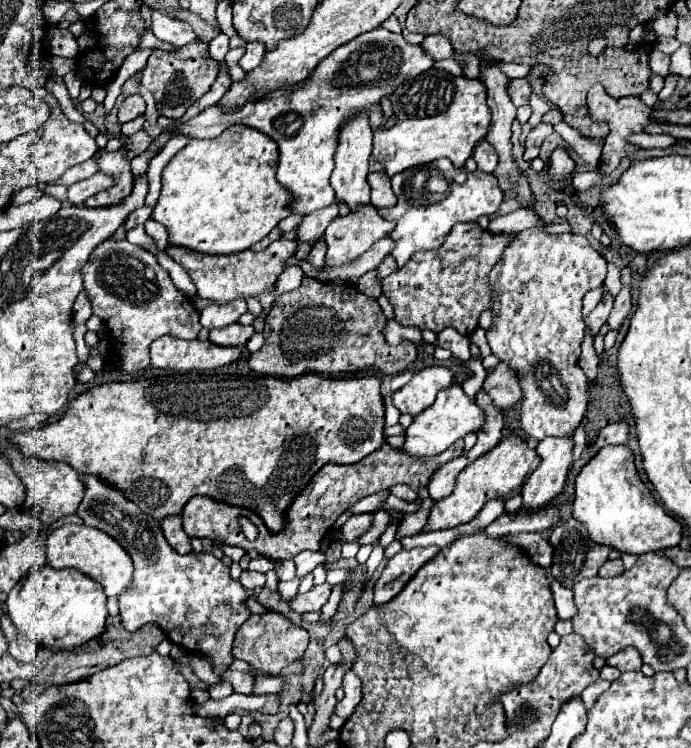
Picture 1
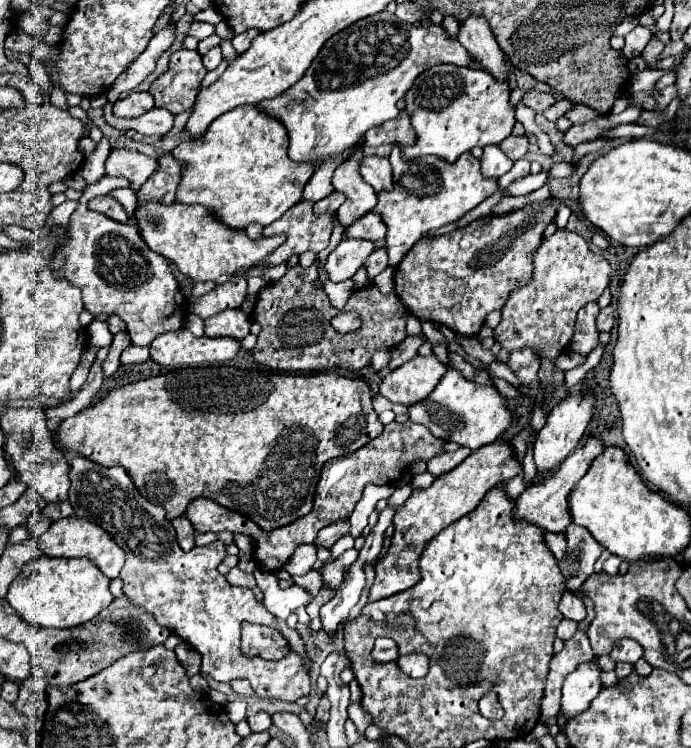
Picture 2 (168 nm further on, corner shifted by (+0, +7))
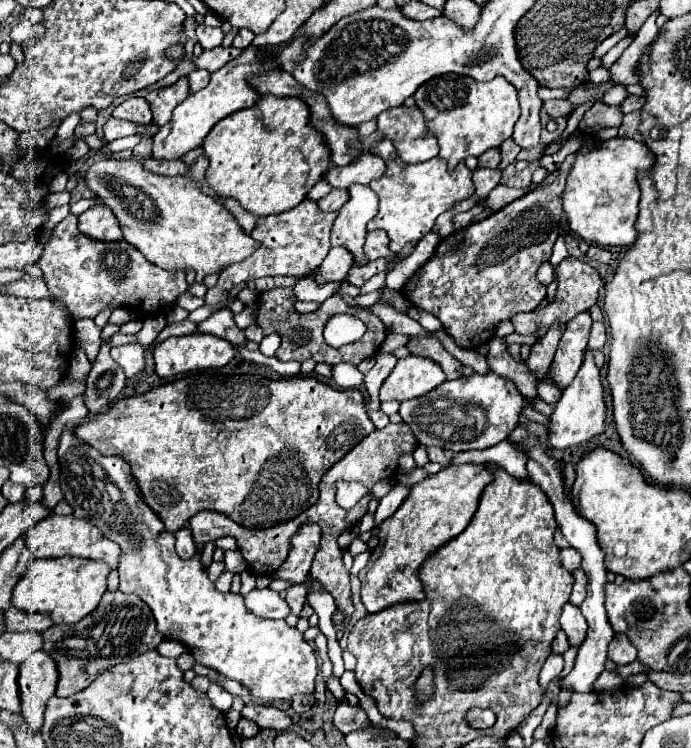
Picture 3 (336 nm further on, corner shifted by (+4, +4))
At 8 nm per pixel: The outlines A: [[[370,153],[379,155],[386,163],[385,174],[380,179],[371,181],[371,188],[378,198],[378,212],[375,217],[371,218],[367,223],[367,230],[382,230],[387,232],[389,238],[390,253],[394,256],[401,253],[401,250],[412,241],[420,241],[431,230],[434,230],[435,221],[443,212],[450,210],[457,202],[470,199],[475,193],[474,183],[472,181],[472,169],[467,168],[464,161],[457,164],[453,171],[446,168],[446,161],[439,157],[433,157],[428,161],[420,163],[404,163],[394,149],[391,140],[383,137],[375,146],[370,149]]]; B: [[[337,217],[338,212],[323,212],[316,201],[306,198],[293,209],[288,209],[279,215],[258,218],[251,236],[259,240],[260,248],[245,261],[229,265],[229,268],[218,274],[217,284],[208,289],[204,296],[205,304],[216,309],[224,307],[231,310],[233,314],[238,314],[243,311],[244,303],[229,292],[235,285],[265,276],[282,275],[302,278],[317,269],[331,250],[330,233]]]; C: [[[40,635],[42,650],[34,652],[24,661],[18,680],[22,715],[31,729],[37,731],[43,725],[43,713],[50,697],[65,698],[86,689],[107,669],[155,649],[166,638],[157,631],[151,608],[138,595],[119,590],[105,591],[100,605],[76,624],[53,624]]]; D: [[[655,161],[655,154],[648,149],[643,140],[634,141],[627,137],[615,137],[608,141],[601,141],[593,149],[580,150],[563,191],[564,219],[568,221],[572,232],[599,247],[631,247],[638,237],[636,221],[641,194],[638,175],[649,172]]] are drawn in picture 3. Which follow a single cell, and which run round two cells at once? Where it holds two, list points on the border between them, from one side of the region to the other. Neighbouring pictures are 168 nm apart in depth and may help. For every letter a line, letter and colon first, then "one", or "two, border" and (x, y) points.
A: one
B: one
C: two, border (42, 650), (48, 654), (56, 666), (56, 695)
D: one

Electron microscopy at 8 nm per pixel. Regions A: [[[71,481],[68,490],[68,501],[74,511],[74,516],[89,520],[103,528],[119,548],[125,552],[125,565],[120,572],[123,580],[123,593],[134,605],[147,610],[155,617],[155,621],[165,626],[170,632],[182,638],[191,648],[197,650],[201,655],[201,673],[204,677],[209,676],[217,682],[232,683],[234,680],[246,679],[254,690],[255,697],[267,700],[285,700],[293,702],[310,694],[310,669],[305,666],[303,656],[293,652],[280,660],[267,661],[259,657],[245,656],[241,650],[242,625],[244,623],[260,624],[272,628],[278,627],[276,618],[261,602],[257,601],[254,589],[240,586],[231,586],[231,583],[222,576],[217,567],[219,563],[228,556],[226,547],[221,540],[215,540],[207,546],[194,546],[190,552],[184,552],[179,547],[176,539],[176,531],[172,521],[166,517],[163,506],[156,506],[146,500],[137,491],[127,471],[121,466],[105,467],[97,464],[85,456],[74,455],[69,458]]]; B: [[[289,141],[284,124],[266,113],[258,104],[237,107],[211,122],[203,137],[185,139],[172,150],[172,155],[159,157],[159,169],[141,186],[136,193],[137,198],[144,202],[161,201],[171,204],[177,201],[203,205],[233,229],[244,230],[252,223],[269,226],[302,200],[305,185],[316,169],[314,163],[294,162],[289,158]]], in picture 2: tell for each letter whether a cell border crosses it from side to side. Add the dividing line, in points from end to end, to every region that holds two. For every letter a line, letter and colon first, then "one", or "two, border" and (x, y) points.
A: one
B: two, border (171, 156), (183, 163), (181, 178), (175, 192), (176, 200)

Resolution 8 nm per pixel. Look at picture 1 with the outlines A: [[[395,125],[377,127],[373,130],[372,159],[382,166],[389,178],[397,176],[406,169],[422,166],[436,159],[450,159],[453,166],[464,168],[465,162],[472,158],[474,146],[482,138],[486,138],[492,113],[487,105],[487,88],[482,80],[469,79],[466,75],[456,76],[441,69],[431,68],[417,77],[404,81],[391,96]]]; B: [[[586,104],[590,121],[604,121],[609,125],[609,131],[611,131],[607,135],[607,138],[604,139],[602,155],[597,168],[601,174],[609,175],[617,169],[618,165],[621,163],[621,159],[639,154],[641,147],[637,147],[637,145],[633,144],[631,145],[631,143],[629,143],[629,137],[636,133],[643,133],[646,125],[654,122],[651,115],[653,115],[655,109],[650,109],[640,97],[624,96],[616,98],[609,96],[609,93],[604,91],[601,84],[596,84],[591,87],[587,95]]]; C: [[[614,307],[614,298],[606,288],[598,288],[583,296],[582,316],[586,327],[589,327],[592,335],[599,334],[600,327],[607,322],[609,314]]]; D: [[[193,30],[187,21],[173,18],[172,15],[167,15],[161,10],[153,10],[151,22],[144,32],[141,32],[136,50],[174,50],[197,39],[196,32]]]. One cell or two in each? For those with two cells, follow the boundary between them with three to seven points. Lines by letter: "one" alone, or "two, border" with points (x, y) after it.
A: one
B: one
C: two, border (603, 288), (601, 290), (601, 298), (585, 318)
D: two, border (148, 25), (149, 30), (158, 39), (168, 42), (174, 47)

